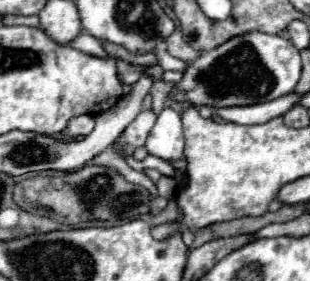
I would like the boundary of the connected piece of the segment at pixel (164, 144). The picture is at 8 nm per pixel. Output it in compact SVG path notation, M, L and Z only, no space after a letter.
M164 108L158 114L154 128L148 134L146 150L162 160L180 160L184 152L184 136L180 114L172 108Z

